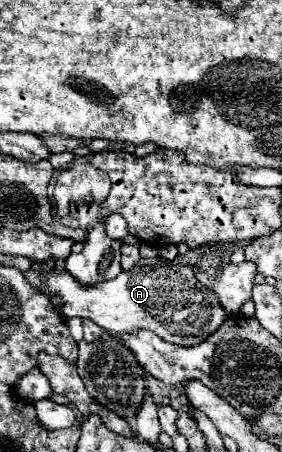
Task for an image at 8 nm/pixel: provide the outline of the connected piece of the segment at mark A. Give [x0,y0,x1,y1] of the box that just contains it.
[25,256,225,346]

